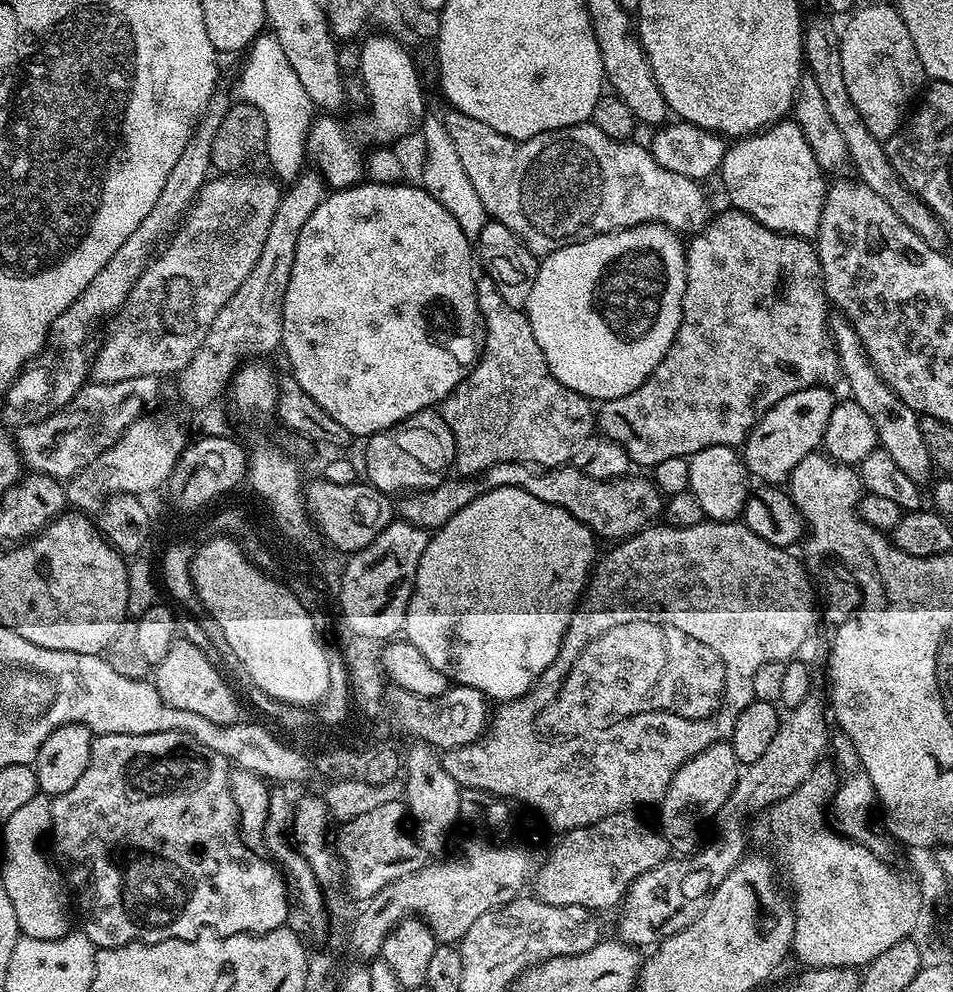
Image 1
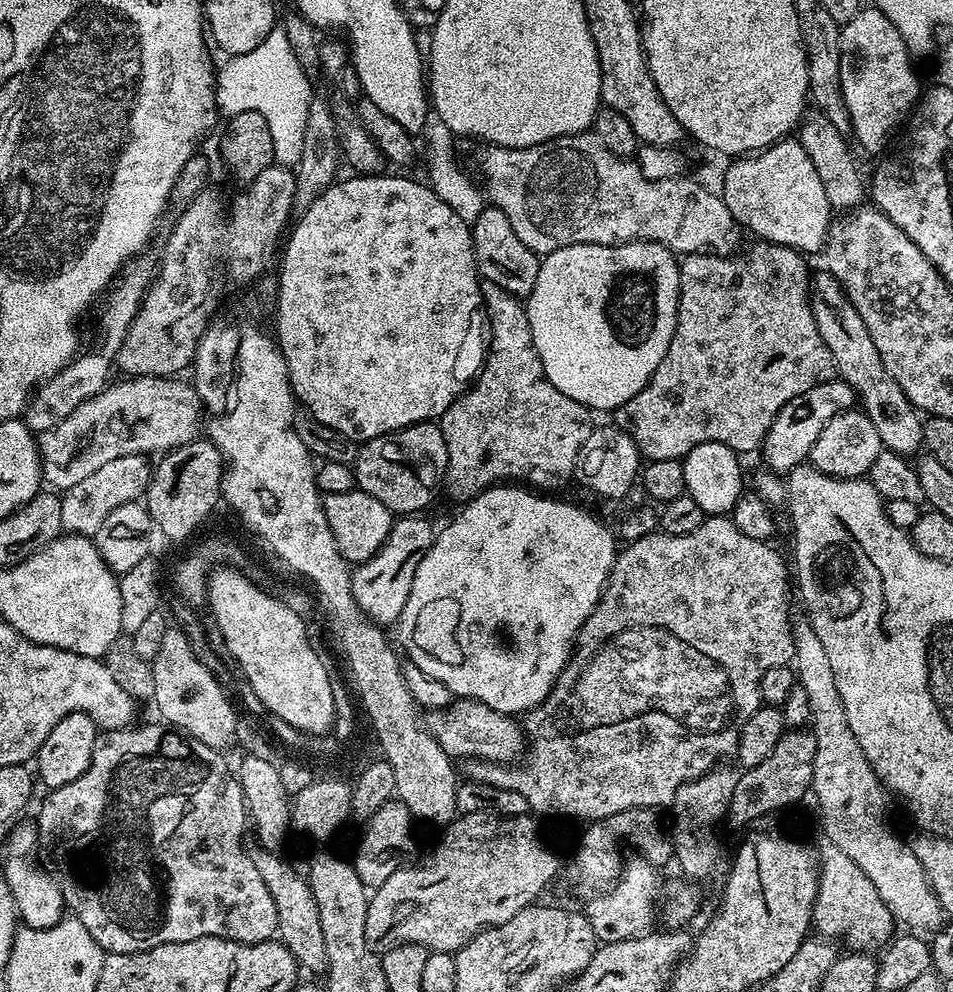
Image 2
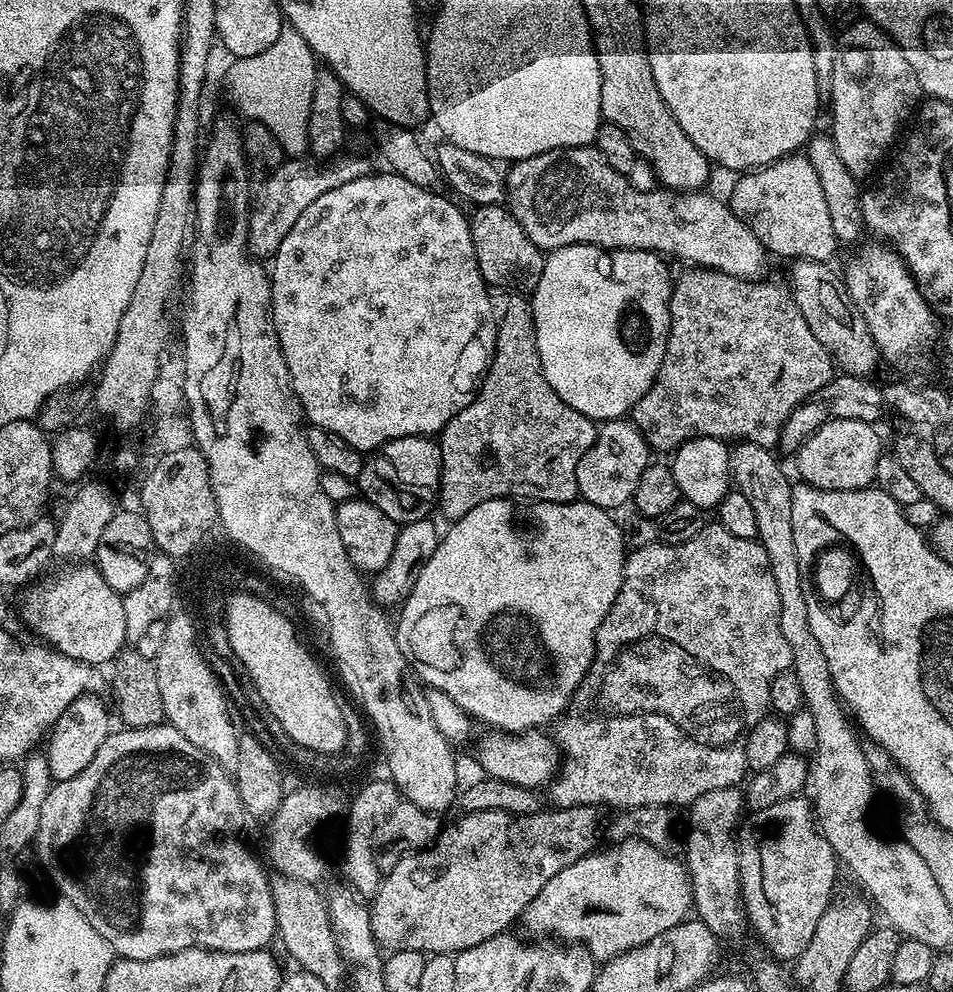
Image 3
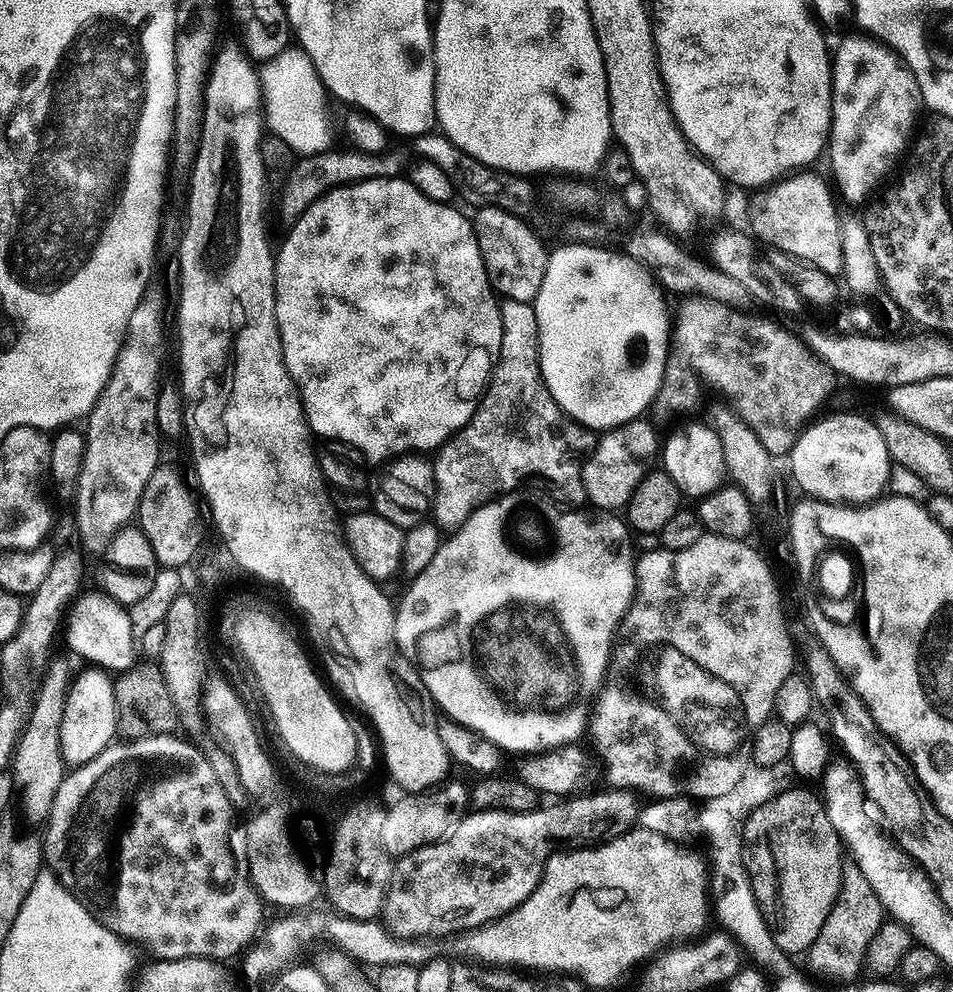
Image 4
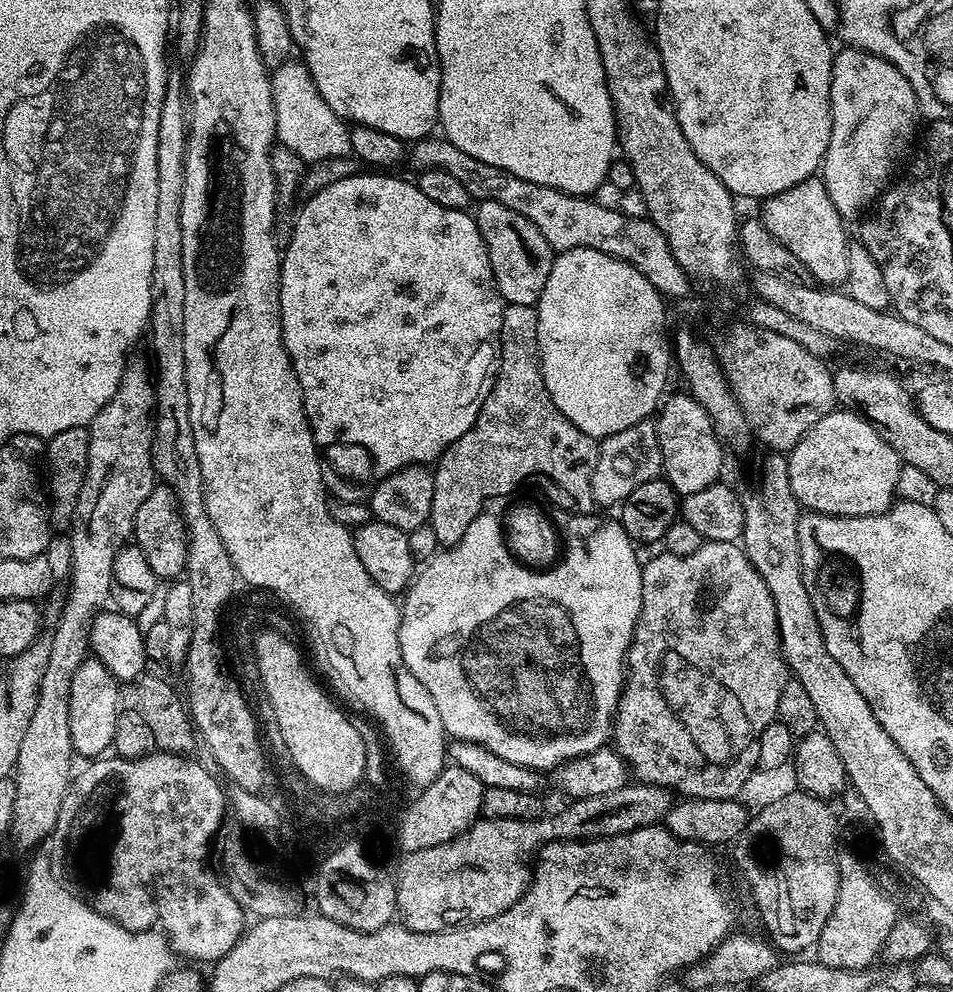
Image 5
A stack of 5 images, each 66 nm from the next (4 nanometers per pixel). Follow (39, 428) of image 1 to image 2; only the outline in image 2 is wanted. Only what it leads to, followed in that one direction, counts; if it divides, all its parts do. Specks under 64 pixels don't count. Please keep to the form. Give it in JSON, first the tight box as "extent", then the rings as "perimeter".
{"extent":[38,377,204,490],"perimeter":[[[161,377],[161,378],[148,378],[148,379],[133,379],[130,383],[133,384],[115,384],[115,382],[109,383],[103,391],[97,393],[94,396],[89,397],[87,400],[82,401],[81,405],[68,417],[62,419],[62,422],[58,422],[52,429],[47,429],[45,432],[39,433],[38,447],[40,449],[40,462],[42,465],[42,480],[49,489],[52,490],[67,490],[70,486],[78,486],[78,482],[83,482],[84,479],[90,478],[90,474],[94,474],[94,470],[100,469],[101,466],[106,466],[106,462],[112,462],[114,458],[119,456],[131,456],[137,451],[136,440],[132,436],[144,436],[147,432],[152,432],[152,437],[149,438],[148,444],[152,448],[160,448],[161,451],[172,451],[174,448],[180,448],[182,445],[189,444],[192,441],[201,439],[203,431],[203,423],[200,424],[201,418],[204,418],[201,409],[199,408],[199,399],[195,393],[186,392],[188,384],[182,380],[184,378],[177,377]]]}

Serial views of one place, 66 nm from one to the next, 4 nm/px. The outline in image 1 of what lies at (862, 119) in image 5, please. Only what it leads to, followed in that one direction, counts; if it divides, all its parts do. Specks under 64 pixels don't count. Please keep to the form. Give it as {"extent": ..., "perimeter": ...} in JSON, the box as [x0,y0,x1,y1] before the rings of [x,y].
{"extent":[838,3,926,142],"perimeter":[[[895,3],[868,4],[865,8],[857,7],[847,17],[847,20],[848,25],[845,26],[844,32],[842,28],[838,36],[846,90],[850,90],[850,99],[854,101],[854,106],[858,106],[858,114],[862,114],[862,118],[866,122],[866,130],[870,130],[870,134],[874,134],[874,138],[883,142],[895,132],[900,131],[906,113],[913,107],[917,97],[921,95],[926,84],[924,67],[918,58],[918,50],[914,50],[914,38],[910,38],[910,30],[906,30],[906,22],[900,11],[896,9]]]}

